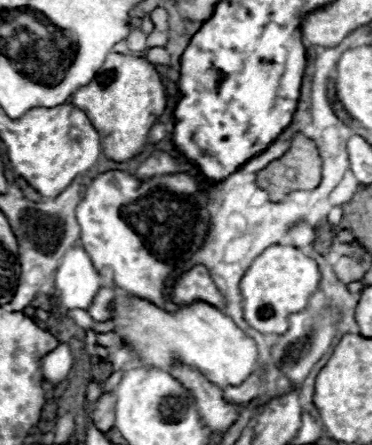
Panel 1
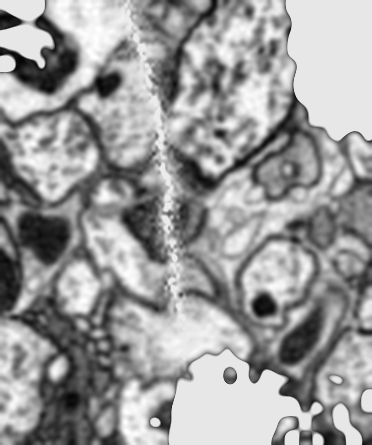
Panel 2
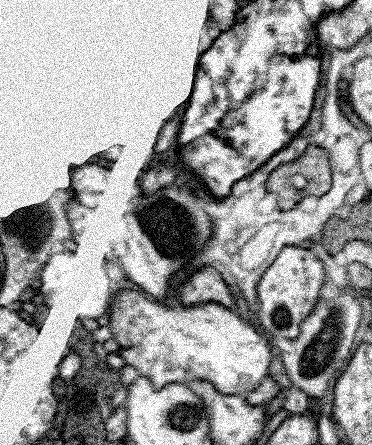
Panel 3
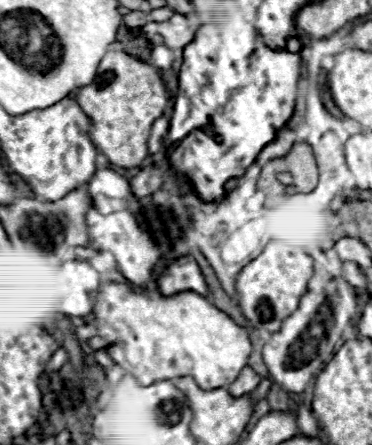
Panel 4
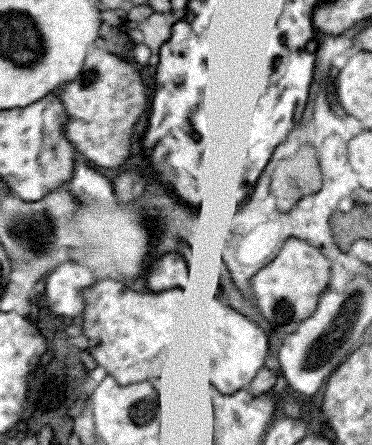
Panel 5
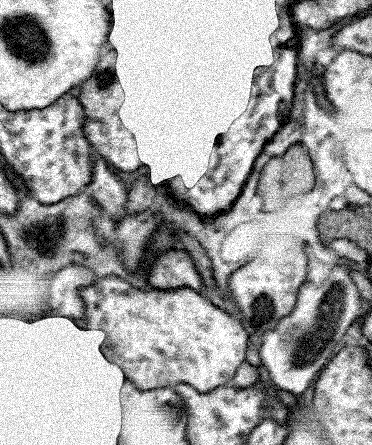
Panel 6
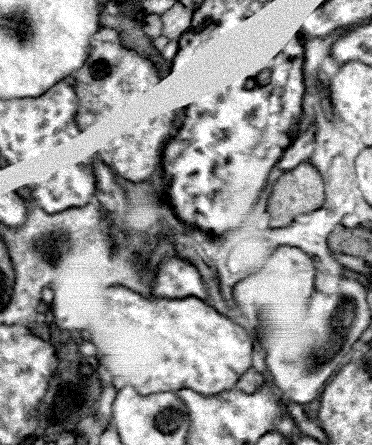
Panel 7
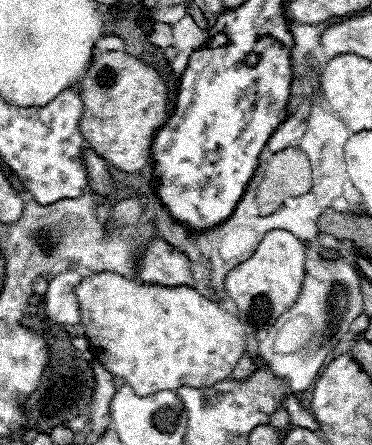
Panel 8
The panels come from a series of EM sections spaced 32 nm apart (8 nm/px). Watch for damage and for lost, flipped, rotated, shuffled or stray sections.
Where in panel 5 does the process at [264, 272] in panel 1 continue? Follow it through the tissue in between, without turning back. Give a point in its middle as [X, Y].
[287, 291]

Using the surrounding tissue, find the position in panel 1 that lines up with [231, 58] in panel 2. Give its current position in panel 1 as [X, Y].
[232, 64]

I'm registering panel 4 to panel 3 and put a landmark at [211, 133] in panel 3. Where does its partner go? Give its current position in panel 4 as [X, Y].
[202, 129]

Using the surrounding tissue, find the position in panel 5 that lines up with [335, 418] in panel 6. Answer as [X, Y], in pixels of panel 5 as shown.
[344, 419]

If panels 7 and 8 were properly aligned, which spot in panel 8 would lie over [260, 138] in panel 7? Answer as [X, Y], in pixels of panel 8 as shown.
[248, 120]

